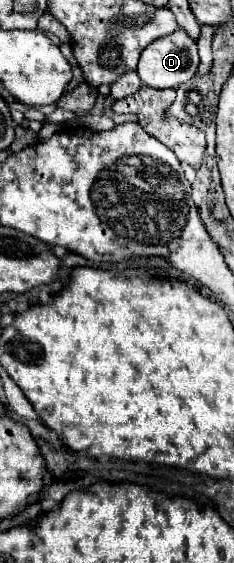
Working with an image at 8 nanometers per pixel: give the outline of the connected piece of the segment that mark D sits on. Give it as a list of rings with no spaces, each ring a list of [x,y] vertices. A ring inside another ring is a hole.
[[[178,28],[178,32],[172,32],[170,36],[162,36],[162,40],[154,40],[154,44],[148,44],[146,50],[142,52],[138,68],[136,68],[142,84],[146,84],[150,88],[180,86],[180,84],[188,82],[190,78],[194,78],[196,70],[198,70],[196,42],[190,40],[190,36],[186,36],[186,32],[182,32],[182,28]]]

